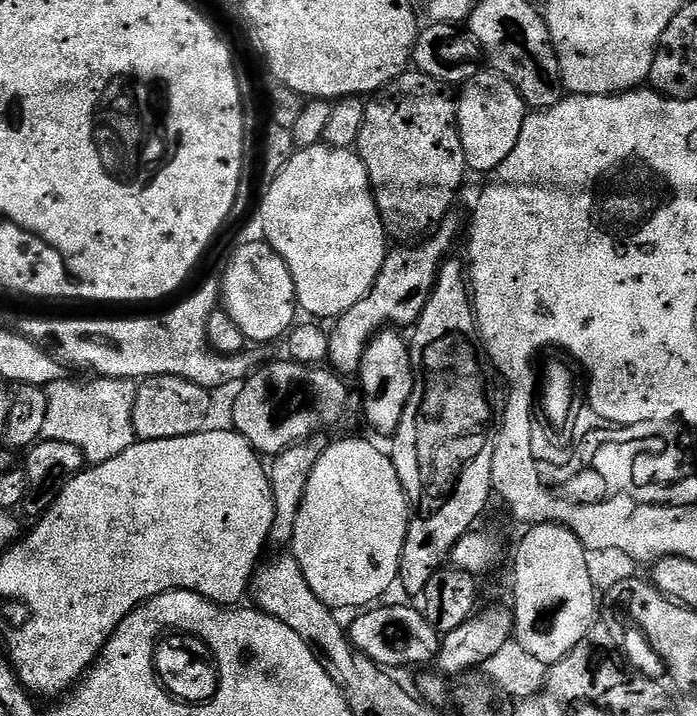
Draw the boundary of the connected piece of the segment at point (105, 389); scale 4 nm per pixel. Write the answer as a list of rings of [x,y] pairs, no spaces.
[[[65,378],[47,385],[46,388],[46,426],[42,426],[42,437],[54,442],[70,442],[82,450],[89,465],[101,464],[137,443],[134,430],[134,402],[138,398],[140,384],[134,380],[110,380],[107,378],[88,378],[83,384],[80,380]]]

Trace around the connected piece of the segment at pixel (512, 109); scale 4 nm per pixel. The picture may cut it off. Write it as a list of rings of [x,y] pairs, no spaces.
[[[477,71],[459,89],[456,105],[456,127],[460,129],[464,163],[476,172],[495,173],[506,158],[518,146],[518,134],[522,134],[526,105],[520,91],[498,72]]]

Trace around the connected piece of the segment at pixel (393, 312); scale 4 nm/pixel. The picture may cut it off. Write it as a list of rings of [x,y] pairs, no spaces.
[[[452,219],[441,220],[435,231],[415,246],[393,247],[388,257],[384,259],[384,265],[374,286],[364,295],[362,302],[346,310],[346,314],[342,314],[335,321],[336,329],[331,329],[330,332],[330,354],[327,363],[341,377],[355,377],[359,373],[360,359],[364,356],[368,341],[373,336],[393,326],[400,326],[396,324],[415,325],[420,319],[432,288],[436,284],[436,275],[440,272],[440,266],[451,253],[448,251],[451,250],[452,243],[460,232],[459,222]]]

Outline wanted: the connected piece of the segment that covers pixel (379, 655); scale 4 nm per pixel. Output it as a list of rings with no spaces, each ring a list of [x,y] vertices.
[[[392,604],[389,608],[372,606],[361,611],[347,629],[352,645],[362,654],[366,654],[375,664],[389,670],[404,668],[407,664],[428,664],[435,661],[440,653],[441,634],[430,626],[425,613],[419,607],[407,608],[404,604]]]

